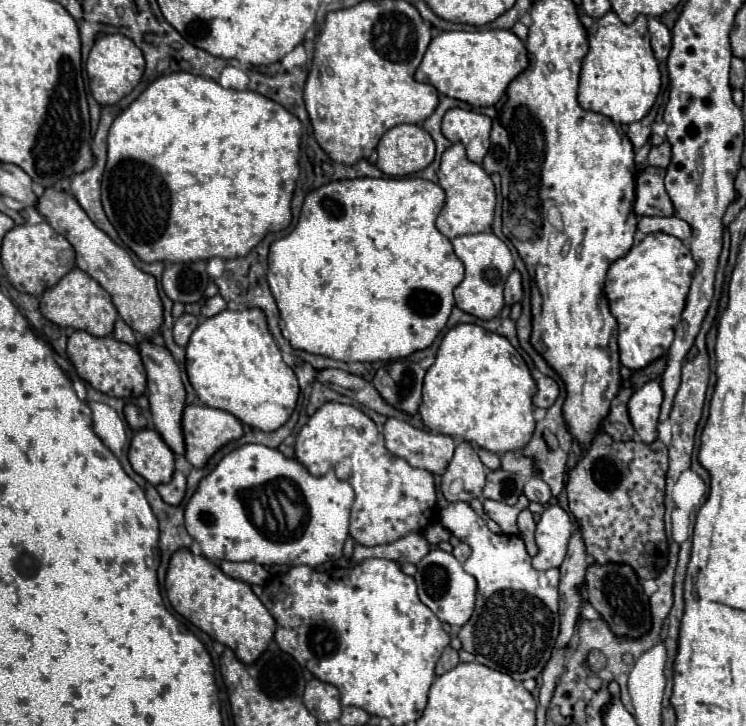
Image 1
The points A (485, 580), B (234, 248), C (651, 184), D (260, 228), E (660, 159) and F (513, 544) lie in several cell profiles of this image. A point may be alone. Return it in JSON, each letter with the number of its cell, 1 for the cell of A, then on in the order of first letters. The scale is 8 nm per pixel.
{"A":1,"B":2,"C":3,"D":2,"E":4,"F":1}

